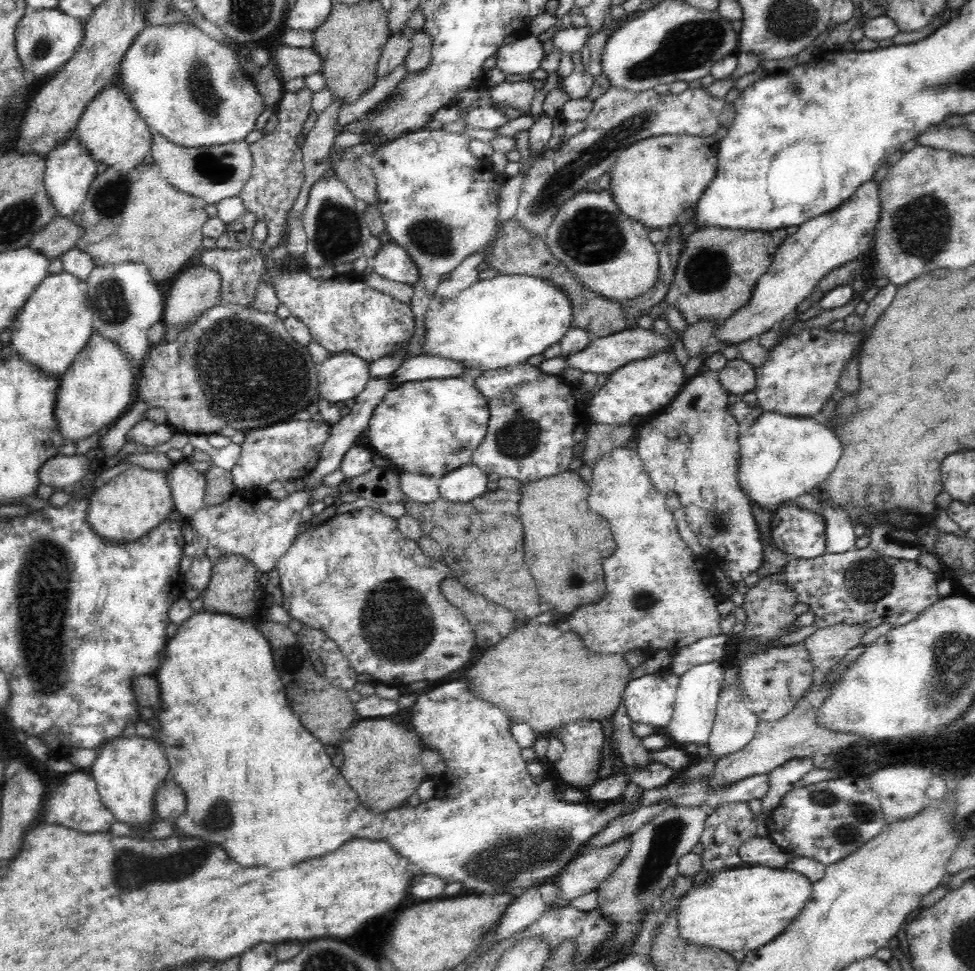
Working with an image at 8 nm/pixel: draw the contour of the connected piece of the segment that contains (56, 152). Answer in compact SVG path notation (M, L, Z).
M72 129L63 139L58 139L46 156L46 168L44 182L47 194L54 202L58 215L73 217L84 203L88 188L96 178L96 166L94 155L83 146L82 139L77 129Z

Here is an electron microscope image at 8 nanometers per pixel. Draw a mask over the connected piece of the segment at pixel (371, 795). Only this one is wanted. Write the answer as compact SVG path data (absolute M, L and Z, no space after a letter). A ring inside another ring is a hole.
M385 717L360 718L354 725L343 730L337 751L342 750L344 764L340 773L358 792L360 802L374 813L383 813L402 807L416 792L420 782L427 778L421 755L424 750L420 736L413 728L396 724Z

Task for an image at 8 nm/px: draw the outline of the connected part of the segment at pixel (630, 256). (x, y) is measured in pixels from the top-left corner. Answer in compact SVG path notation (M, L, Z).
M608 189L580 190L555 208L545 241L553 258L563 263L581 285L621 303L643 296L656 284L660 247L650 241L650 228L622 214Z

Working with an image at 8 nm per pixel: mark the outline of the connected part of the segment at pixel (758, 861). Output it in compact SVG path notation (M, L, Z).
M767 835L752 837L748 842L744 842L739 848L739 855L745 866L775 869L784 869L790 857Z

